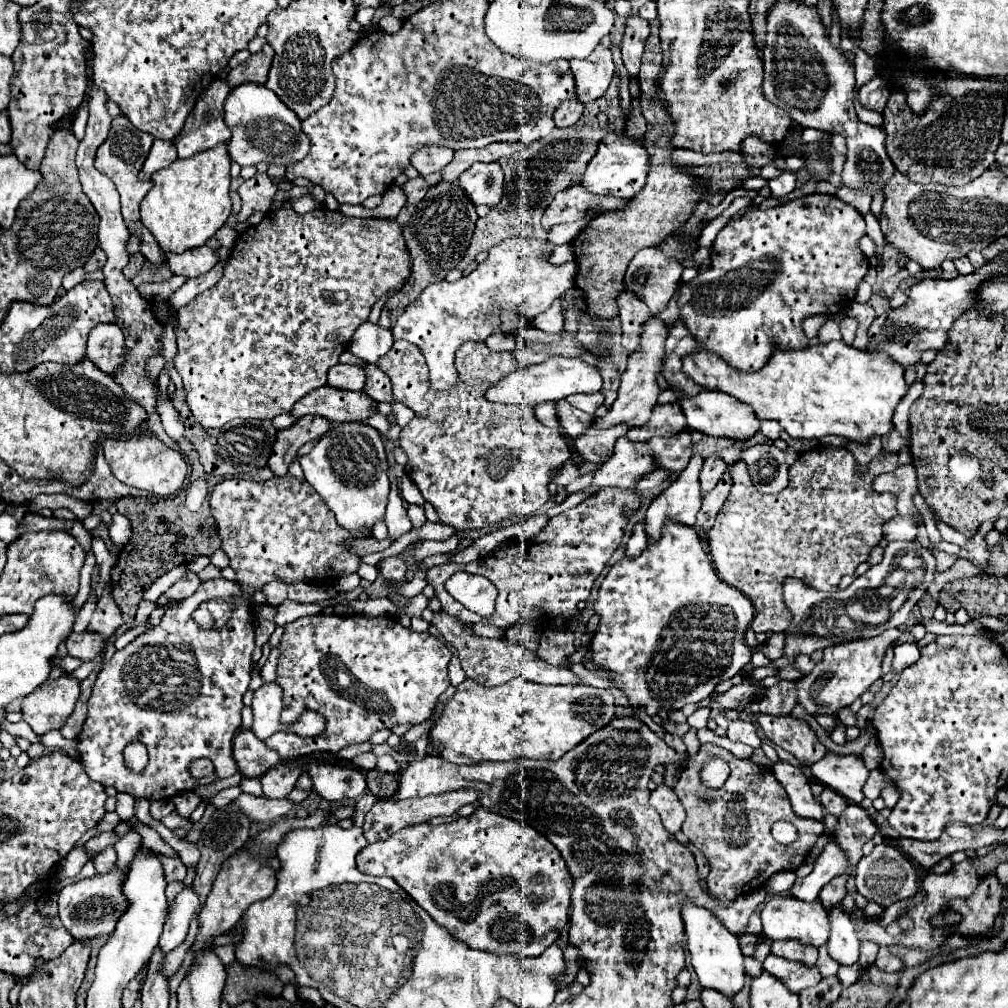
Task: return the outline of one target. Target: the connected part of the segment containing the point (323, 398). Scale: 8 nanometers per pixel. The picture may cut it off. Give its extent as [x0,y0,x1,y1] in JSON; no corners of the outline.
[291,386,373,422]

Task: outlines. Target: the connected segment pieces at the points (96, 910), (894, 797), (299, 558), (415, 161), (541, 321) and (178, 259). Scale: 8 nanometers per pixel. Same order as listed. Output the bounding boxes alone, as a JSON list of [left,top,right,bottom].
[[59,870,127,940],[881,784,901,808],[211,474,359,596],[411,146,453,176],[533,300,563,334],[165,246,217,278]]

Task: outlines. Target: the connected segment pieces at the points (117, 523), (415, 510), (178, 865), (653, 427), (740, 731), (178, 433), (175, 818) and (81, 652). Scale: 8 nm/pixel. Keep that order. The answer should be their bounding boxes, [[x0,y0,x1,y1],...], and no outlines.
[[109,514,131,544],[407,504,425,528],[161,856,185,882],[627,404,687,440],[727,718,761,748],[157,396,185,440],[163,814,195,832],[65,632,105,662]]

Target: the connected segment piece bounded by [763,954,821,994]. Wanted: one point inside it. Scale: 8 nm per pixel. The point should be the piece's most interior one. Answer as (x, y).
(795, 976)

